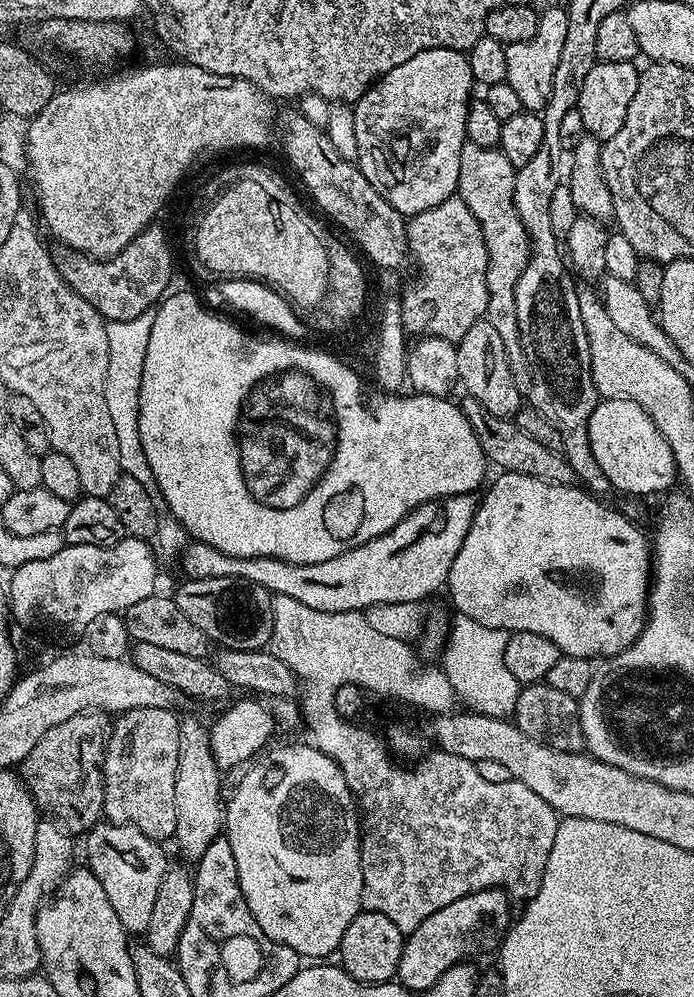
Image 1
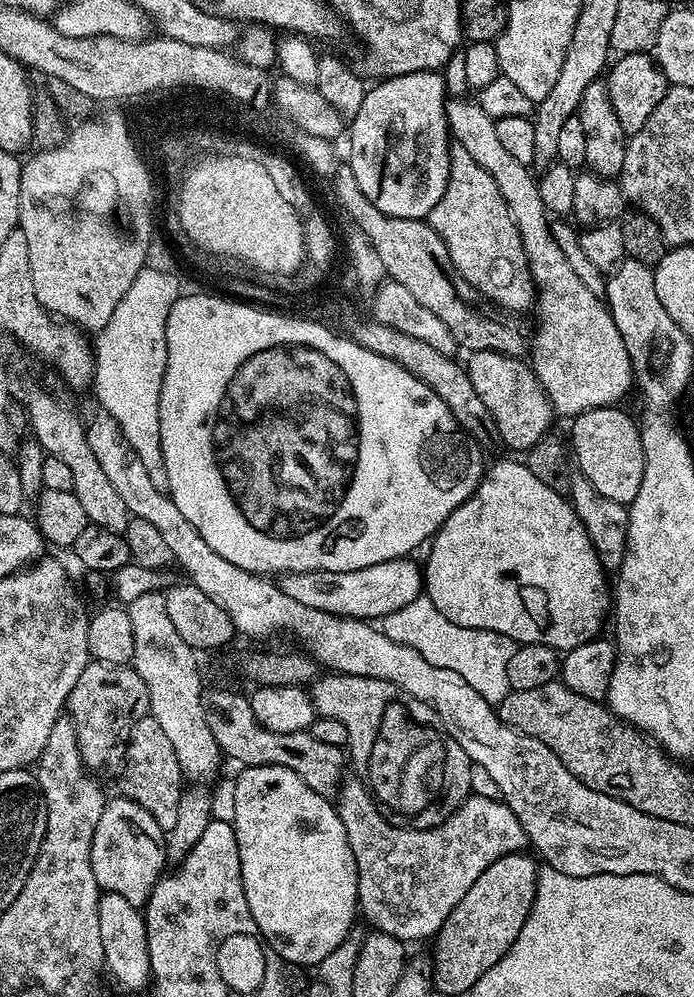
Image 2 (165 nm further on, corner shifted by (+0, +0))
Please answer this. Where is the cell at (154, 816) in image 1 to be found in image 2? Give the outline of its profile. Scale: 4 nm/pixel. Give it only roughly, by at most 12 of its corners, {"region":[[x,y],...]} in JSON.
{"region":[[152,715],[132,725],[127,795],[177,821],[178,754]]}

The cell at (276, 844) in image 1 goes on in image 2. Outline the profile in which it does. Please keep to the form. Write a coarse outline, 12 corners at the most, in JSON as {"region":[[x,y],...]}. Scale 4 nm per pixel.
{"region":[[241,767],[242,886],[282,958],[320,964],[358,920],[329,797]]}

